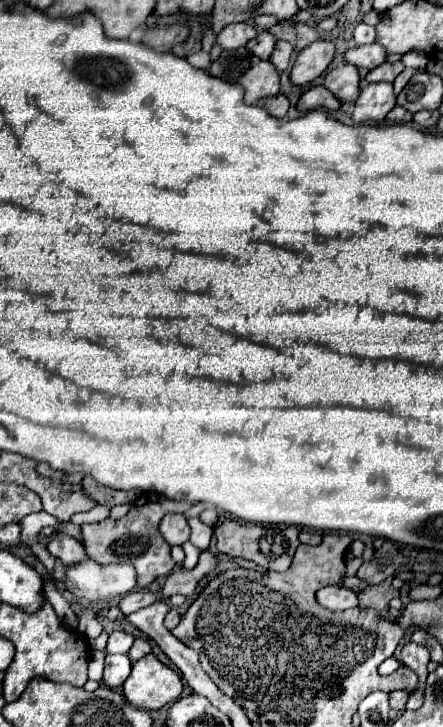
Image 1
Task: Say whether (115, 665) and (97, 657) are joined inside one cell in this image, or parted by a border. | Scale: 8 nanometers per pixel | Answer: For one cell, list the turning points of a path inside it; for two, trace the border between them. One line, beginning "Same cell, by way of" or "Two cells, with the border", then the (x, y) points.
Two cells, with the border (101, 683), (107, 654)

